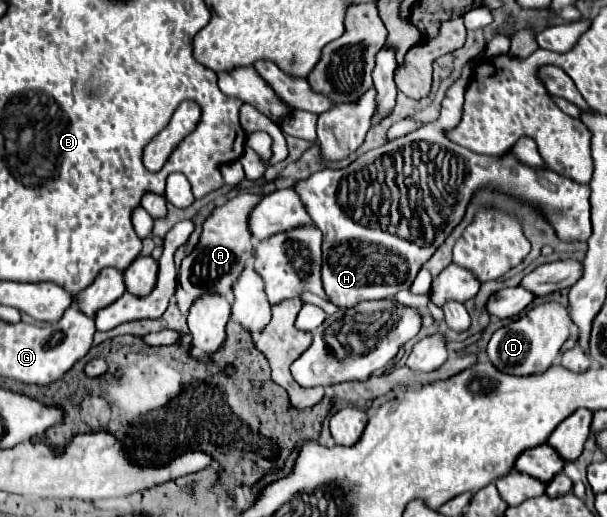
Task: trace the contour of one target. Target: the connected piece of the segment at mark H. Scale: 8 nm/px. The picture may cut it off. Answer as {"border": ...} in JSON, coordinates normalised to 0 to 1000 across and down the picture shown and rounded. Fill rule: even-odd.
{"border":[[[778,118],[771,120],[756,153],[735,176],[722,234],[600,296],[567,327],[524,331],[514,342],[488,354],[488,373],[534,455],[530,544],[544,586],[557,594],[583,594],[593,582],[623,582],[672,559],[692,516],[761,427],[778,373],[801,358],[860,381],[883,400],[890,397],[893,412],[903,420],[926,466],[969,462],[972,358],[952,358],[949,350],[932,346],[913,331],[873,327],[860,315],[850,315],[843,296],[834,296],[830,304],[787,300],[735,265],[735,253],[755,242],[755,226],[761,226],[764,172],[779,145],[779,124]],[[616,342],[623,342],[629,373],[633,358],[656,358],[666,420],[662,427],[675,427],[675,455],[643,455],[639,447],[619,439],[600,439],[563,404],[557,389],[560,358],[573,350],[573,369],[567,366],[567,377],[603,377],[606,362],[616,358]]]}

